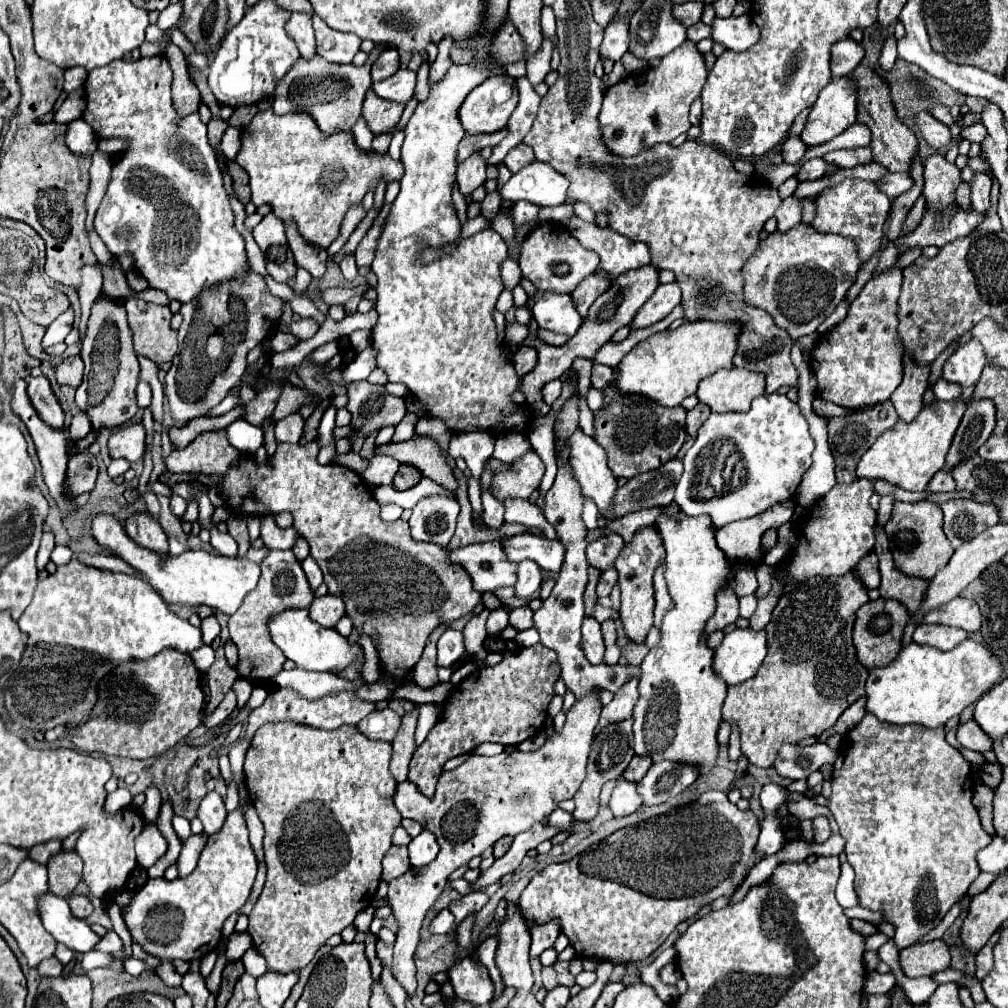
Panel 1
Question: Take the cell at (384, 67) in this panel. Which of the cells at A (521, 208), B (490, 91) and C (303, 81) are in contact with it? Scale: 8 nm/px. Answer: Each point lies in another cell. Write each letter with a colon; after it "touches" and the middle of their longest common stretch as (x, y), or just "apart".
A: apart
B: apart
C: touches (374, 62)

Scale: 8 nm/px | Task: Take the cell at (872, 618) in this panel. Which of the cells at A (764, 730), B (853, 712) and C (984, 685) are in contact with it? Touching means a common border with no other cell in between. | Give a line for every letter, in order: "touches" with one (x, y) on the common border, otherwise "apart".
A: touches (852, 639)
B: apart
C: touches (888, 663)

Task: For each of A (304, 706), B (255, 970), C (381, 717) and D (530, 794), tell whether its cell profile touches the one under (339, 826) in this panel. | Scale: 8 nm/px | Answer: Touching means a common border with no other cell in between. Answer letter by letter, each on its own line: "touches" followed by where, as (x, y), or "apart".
A: touches (300, 724)
B: touches (262, 956)
C: touches (371, 738)
D: touches (394, 803)

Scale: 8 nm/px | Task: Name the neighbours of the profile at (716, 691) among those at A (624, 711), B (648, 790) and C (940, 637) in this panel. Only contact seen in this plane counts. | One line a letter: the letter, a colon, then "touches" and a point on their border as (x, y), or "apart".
A: touches (637, 698)
B: touches (677, 761)
C: apart

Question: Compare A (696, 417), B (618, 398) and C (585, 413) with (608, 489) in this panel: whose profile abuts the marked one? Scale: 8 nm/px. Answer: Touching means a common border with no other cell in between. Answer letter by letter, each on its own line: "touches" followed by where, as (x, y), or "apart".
A: apart
B: touches (605, 455)
C: touches (584, 431)

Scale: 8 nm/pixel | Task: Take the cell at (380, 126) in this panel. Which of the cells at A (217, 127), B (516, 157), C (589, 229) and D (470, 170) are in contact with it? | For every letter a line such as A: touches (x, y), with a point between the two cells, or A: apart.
A: apart
B: apart
C: apart
D: apart

